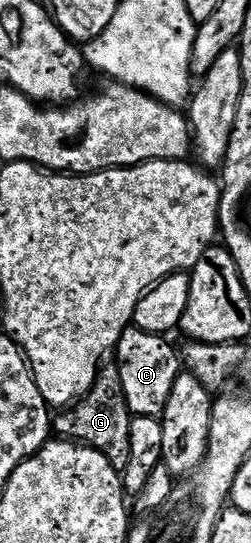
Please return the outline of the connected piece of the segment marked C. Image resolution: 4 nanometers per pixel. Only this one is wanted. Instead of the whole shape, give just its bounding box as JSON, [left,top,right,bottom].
[113,326,181,417]

